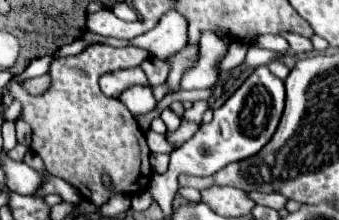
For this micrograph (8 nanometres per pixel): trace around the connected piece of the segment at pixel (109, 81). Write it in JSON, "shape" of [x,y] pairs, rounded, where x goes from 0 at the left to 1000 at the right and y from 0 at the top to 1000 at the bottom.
{"shape":[[[378,309],[378,318],[342,318],[319,327],[295,355],[295,400],[324,445],[354,445],[354,418],[366,400],[383,400],[389,382],[431,382],[437,355],[413,309]]]}

